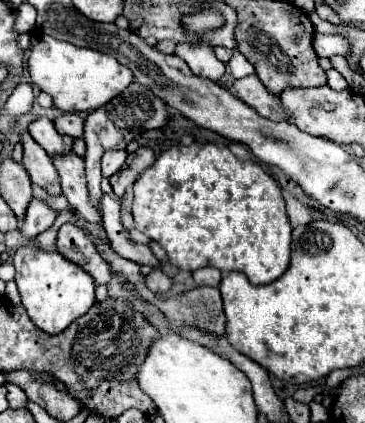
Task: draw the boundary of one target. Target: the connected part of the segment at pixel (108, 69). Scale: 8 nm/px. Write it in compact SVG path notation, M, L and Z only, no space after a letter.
M34 31L30 35L28 71L32 83L46 91L52 97L54 107L62 113L94 111L114 99L114 95L118 95L134 81L132 71L128 67L122 67L112 55L102 55L100 51L62 43L42 31Z

